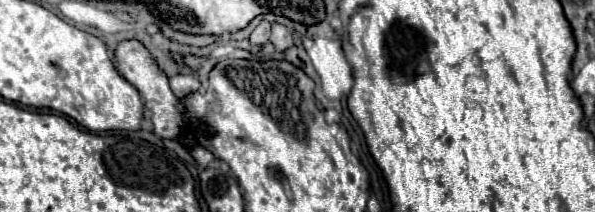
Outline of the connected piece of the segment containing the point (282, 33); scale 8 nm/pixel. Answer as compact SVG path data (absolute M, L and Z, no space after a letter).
M275 23L273 31L271 31L271 43L273 43L275 51L283 53L283 51L287 51L287 49L293 47L293 35L291 35L291 31L287 27Z

